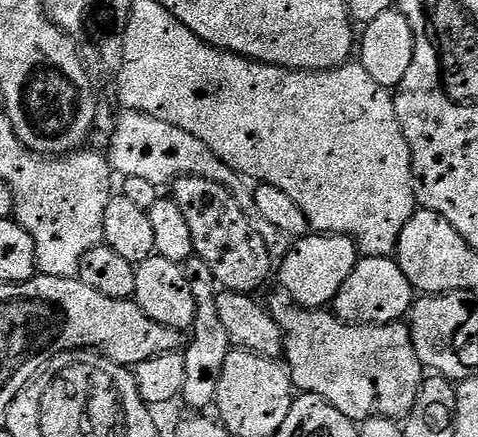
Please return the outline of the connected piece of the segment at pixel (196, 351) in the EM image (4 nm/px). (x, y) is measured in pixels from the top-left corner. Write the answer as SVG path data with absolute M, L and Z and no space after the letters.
M193 257L186 260L182 266L186 281L190 285L190 293L194 293L194 305L196 306L194 321L190 328L191 334L196 334L196 340L193 343L191 340L183 352L186 361L186 385L182 399L183 402L188 402L192 409L208 409L216 402L222 367L226 365L226 357L234 348L230 336L218 317L218 305L216 304L218 284L214 273L210 271L210 265L206 265L206 261Z

